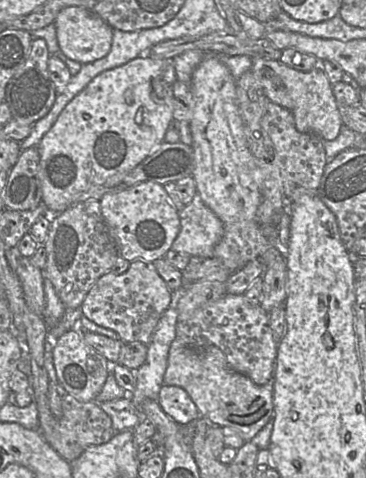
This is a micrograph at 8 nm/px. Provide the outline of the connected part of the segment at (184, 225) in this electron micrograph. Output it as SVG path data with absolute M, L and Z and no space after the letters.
M198 194L179 212L179 219L180 231L171 250L190 257L213 257L214 248L223 236L224 223Z

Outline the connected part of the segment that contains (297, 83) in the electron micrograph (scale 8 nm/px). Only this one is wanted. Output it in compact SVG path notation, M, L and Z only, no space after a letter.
M252 58L252 71L260 82L269 101L288 109L294 116L296 129L316 136L322 141L334 140L342 129L343 121L333 94L333 84L321 68L309 72L293 69L281 61Z

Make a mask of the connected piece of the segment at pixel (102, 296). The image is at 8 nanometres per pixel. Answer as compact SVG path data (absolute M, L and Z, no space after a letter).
M133 260L122 274L102 275L87 293L80 310L97 325L116 332L124 343L139 341L148 345L161 315L169 307L171 294L153 263Z

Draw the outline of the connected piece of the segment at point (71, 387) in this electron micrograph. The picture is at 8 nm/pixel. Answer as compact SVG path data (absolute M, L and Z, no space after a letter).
M69 330L53 342L53 363L60 385L81 401L96 401L108 375L108 360L84 339L81 330Z

